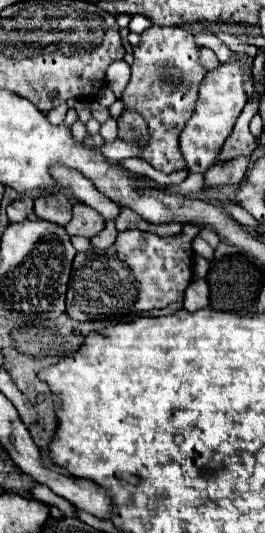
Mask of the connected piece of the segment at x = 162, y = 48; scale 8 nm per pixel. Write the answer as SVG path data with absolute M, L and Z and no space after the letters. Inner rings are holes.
M152 26L142 32L142 42L134 48L132 76L120 100L124 104L124 110L134 110L146 120L150 138L144 144L134 144L116 138L114 142L100 146L102 154L112 162L140 156L156 170L162 170L166 174L184 168L186 162L178 148L178 136L194 110L200 84L198 80L202 80L204 74L206 70L200 66L198 46L194 42L192 32L180 26Z

